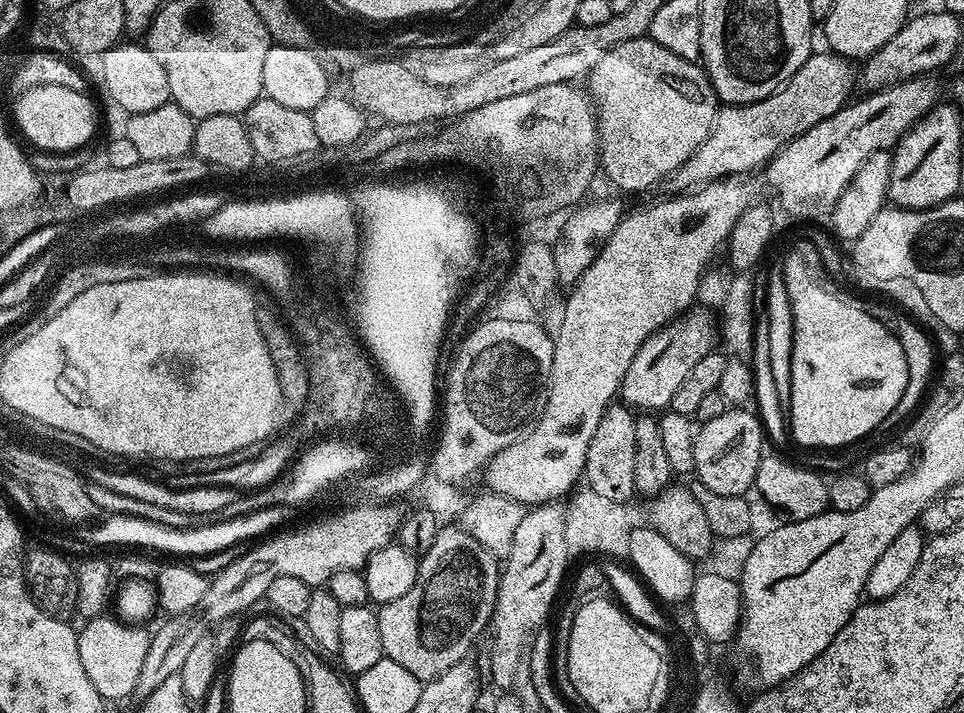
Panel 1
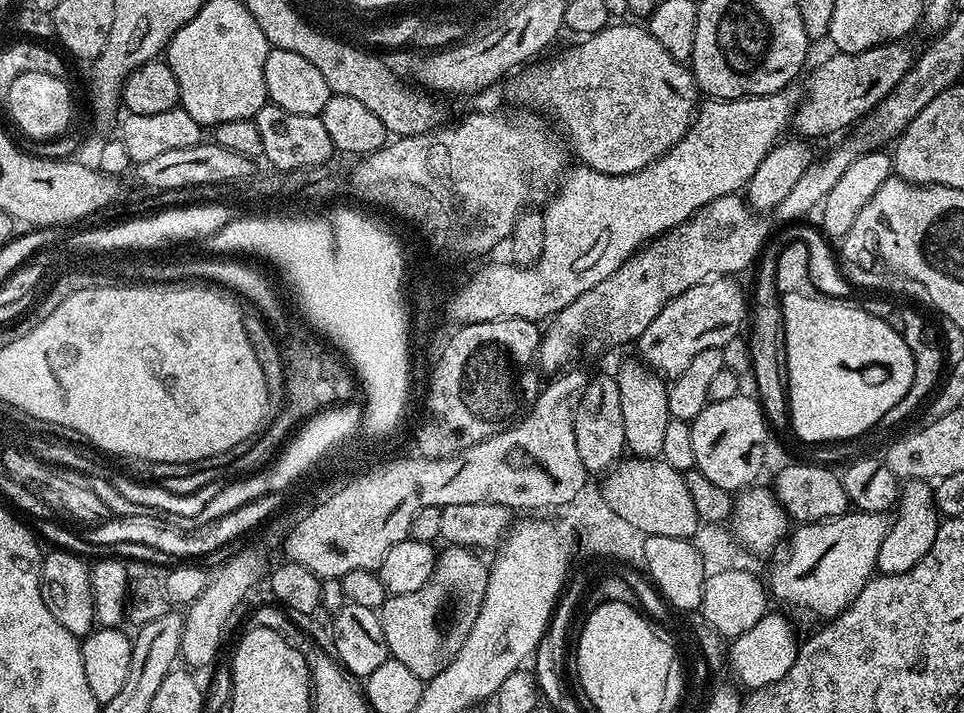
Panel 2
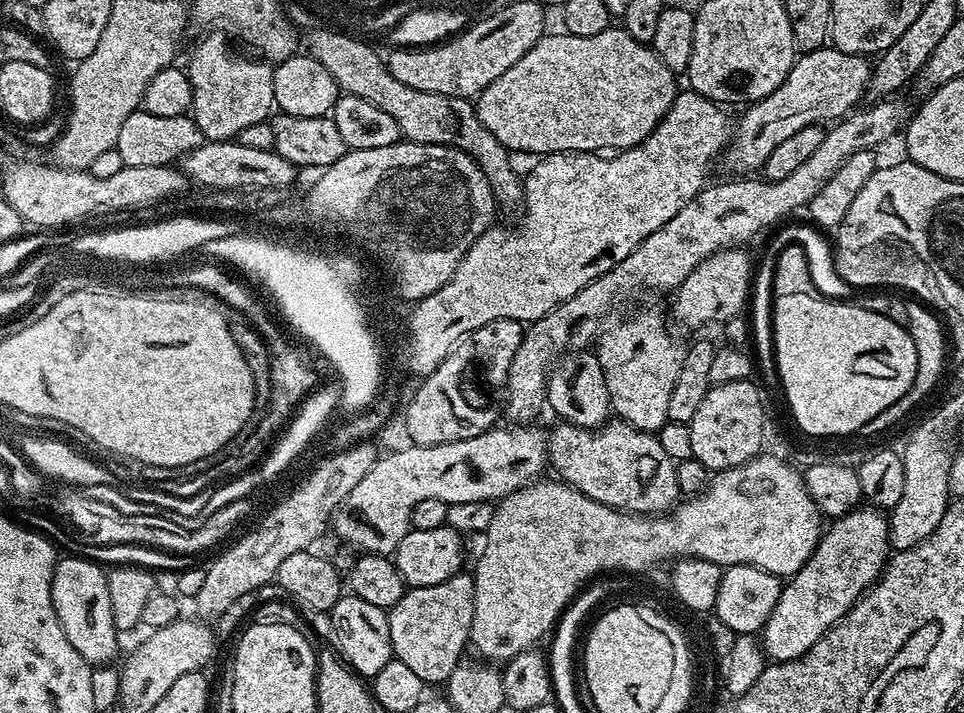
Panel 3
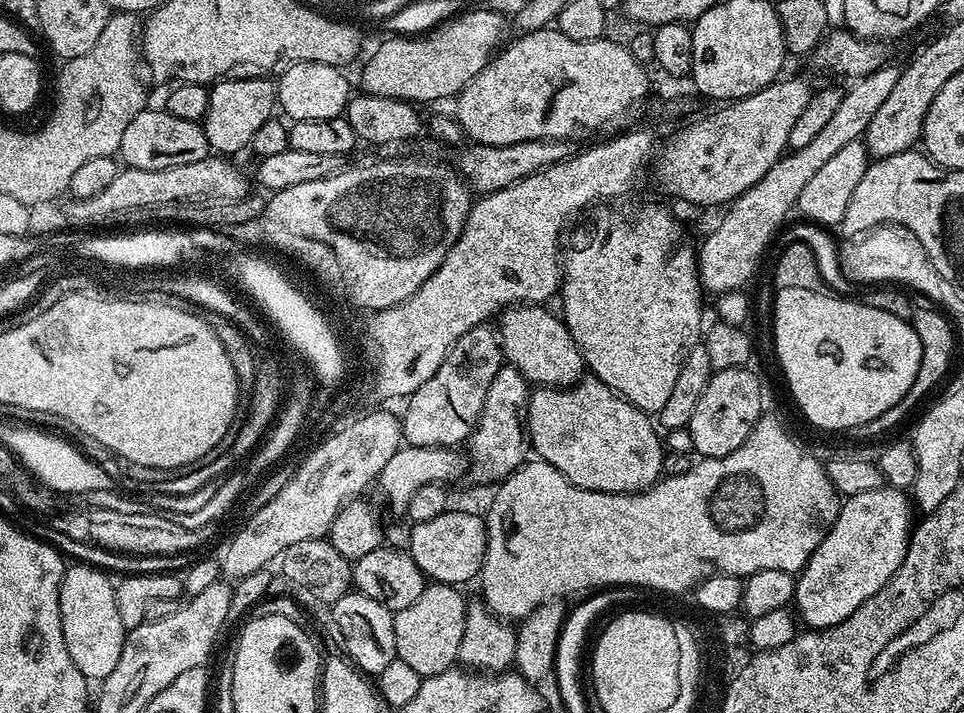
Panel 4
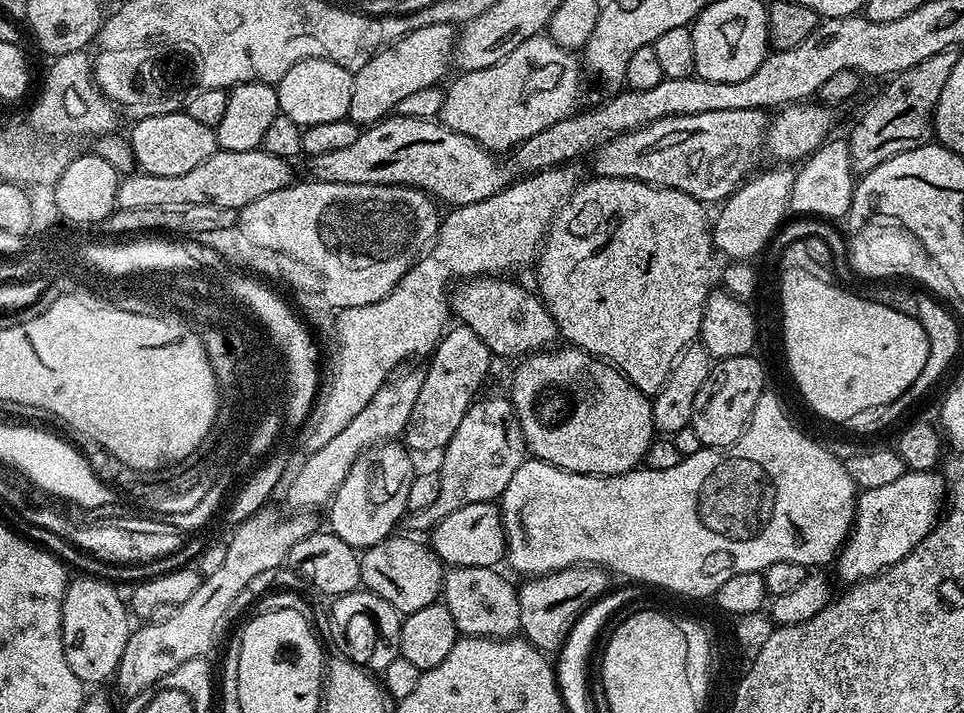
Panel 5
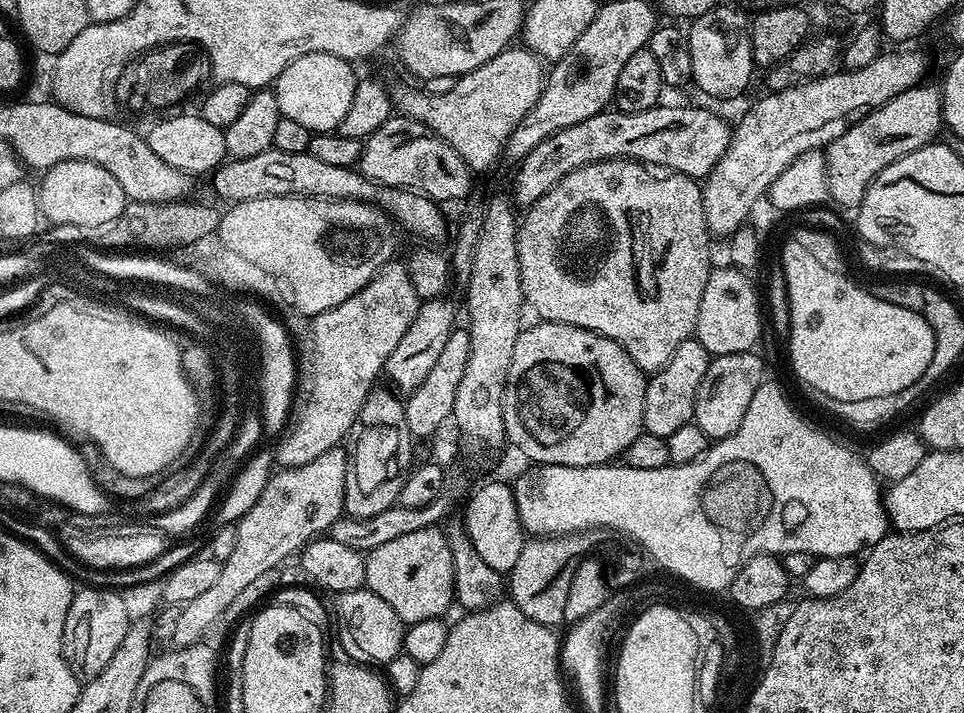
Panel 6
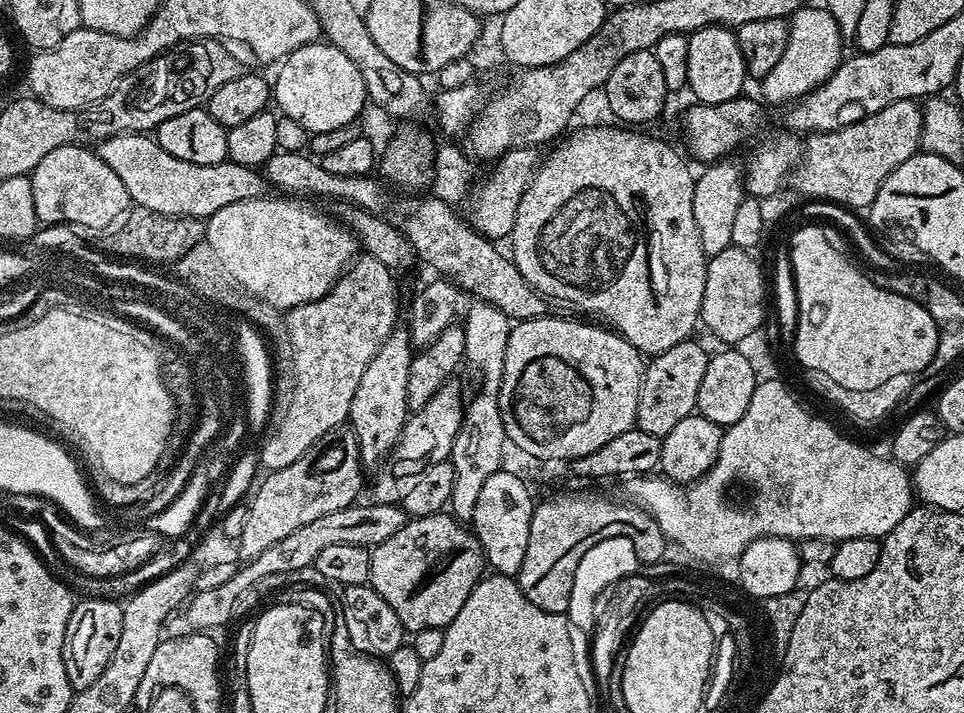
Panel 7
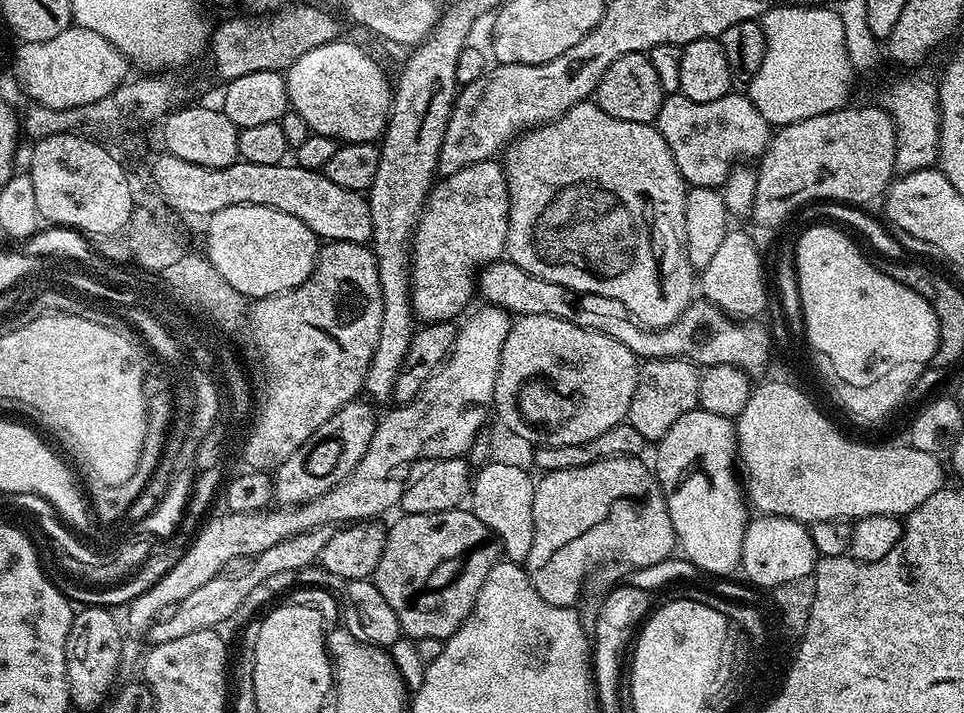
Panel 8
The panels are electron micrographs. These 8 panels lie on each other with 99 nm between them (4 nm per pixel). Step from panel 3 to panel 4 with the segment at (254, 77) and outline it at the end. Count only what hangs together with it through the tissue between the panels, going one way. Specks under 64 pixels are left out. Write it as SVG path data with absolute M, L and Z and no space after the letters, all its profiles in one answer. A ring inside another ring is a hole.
M225 78L223 80L217 80L215 84L211 85L208 94L208 109L204 115L202 121L202 127L206 134L206 142L209 149L213 153L219 154L224 158L235 157L235 152L240 152L249 147L254 138L256 131L266 123L266 121L273 119L274 113L278 108L278 88L275 83L272 84L271 79L260 78L264 80L236 80L240 78Z

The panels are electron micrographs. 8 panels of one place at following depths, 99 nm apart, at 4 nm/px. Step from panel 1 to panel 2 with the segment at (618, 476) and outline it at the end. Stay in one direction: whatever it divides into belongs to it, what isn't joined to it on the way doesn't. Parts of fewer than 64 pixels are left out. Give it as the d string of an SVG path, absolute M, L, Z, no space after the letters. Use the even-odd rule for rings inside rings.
M615 375L596 376L587 381L581 395L578 411L574 414L574 438L578 446L578 458L582 458L585 473L607 473L625 455L624 423L622 422L622 398L618 394Z

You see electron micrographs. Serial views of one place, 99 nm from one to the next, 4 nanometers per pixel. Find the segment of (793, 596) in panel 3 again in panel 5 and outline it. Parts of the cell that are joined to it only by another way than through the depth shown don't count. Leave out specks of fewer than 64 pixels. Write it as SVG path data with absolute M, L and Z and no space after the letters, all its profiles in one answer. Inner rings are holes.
M905 470L902 478L890 482L886 486L878 486L878 490L863 489L857 495L856 517L852 520L852 530L834 561L834 569L836 568L837 574L845 580L845 585L859 584L861 580L879 576L885 568L906 558L906 554L910 554L912 548L918 546L918 542L922 542L922 538L930 535L946 504L946 484L944 488L944 480L938 473L939 471L936 470L927 472Z

